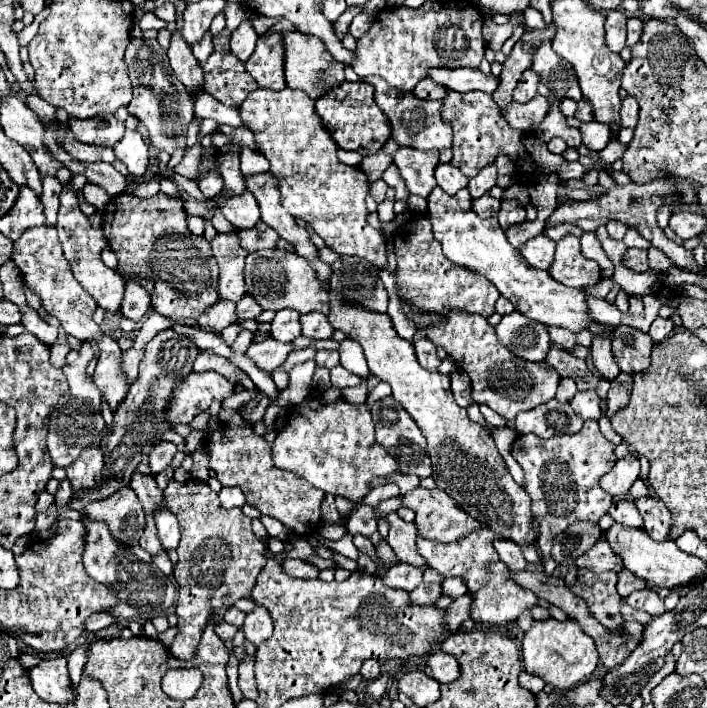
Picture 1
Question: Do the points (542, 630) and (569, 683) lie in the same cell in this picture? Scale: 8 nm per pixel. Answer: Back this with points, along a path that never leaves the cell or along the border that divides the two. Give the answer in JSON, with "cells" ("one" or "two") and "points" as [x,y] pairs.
{"cells":"one","points":[[545,660]]}

